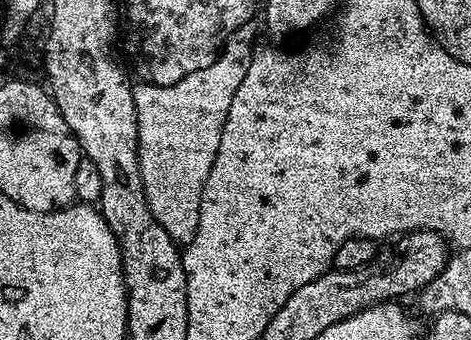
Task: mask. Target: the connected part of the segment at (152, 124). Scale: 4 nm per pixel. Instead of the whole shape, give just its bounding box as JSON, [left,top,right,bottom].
[133,20,256,247]

